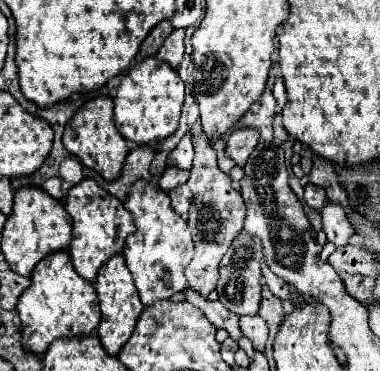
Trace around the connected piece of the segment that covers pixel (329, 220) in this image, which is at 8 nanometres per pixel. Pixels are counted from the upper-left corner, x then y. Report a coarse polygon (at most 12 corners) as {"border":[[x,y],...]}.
{"border":[[339,203],[321,209],[327,241],[343,247],[355,235]]}

